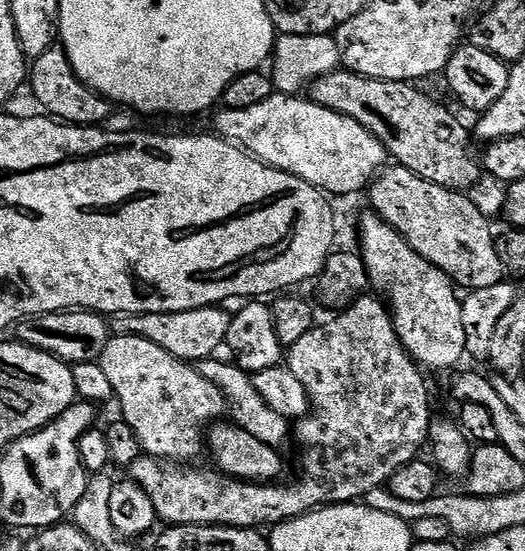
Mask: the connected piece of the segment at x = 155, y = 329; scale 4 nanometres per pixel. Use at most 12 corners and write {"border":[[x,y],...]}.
{"border":[[212,305],[122,314],[115,336],[142,336],[194,364],[225,345],[233,315]]}

